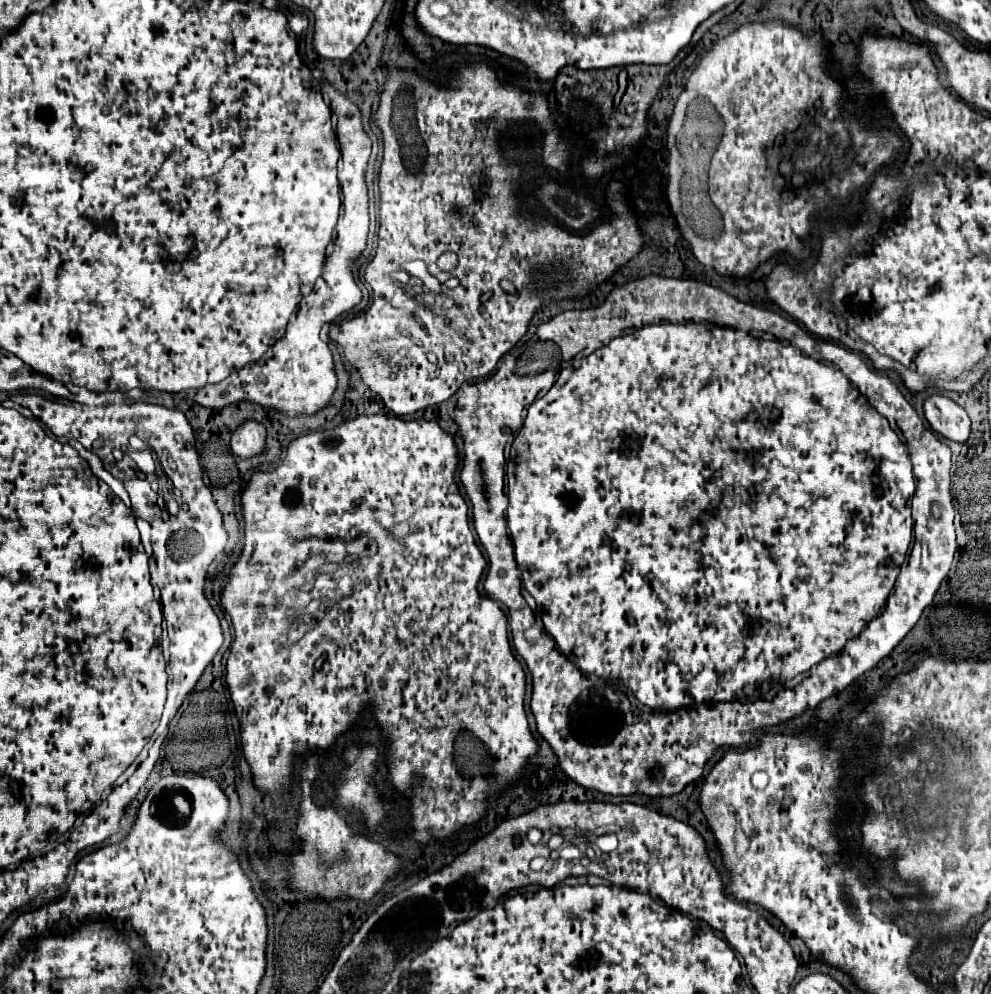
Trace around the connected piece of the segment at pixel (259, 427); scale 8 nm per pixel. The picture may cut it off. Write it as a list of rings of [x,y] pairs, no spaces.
[[[244,421],[234,433],[232,433],[232,453],[240,457],[254,457],[264,451],[266,441],[266,427],[258,421]]]

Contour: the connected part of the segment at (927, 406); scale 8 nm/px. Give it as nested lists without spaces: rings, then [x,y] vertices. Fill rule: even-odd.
[[[932,395],[924,403],[924,415],[936,433],[946,439],[966,443],[970,435],[970,419],[954,401],[944,395]]]

